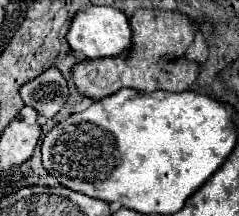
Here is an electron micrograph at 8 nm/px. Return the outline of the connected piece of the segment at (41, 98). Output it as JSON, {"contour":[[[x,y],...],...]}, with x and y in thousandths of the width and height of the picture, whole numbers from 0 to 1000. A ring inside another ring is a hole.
{"contour":[[[238,315],[188,324],[146,370],[88,398],[96,472],[172,537],[222,546],[289,472],[289,398]]]}

